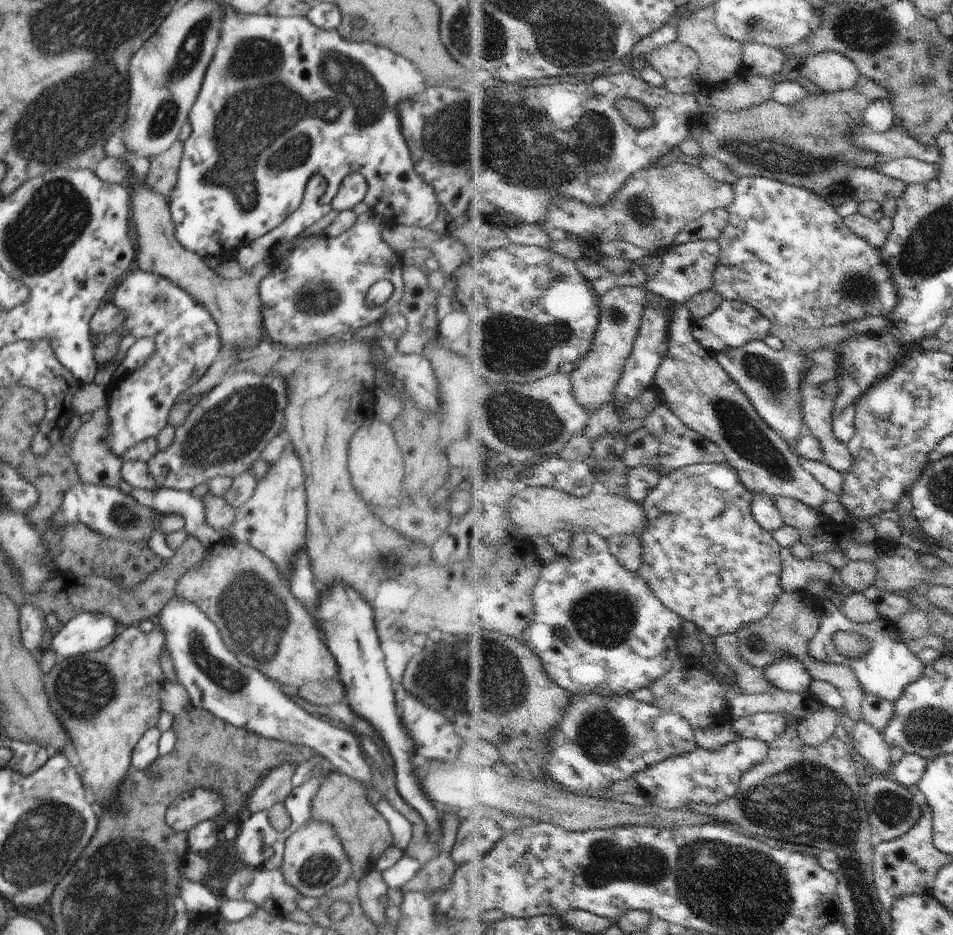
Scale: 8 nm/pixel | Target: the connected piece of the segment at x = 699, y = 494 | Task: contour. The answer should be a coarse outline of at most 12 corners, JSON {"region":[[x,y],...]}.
{"region":[[730,463],[643,504],[639,574],[715,639],[781,596],[785,547]]}

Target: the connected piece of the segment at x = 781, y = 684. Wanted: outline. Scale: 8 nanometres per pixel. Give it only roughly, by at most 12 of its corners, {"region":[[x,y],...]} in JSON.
{"region":[[795,654],[772,661],[765,675],[774,686],[810,691],[809,666]]}

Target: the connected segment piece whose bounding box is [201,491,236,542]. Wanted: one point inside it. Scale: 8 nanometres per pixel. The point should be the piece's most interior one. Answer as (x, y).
(219, 514)

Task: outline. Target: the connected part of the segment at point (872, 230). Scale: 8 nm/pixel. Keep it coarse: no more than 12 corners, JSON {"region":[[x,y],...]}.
{"region":[[858,212],[845,218],[850,228],[883,248],[894,219],[874,220]]}

